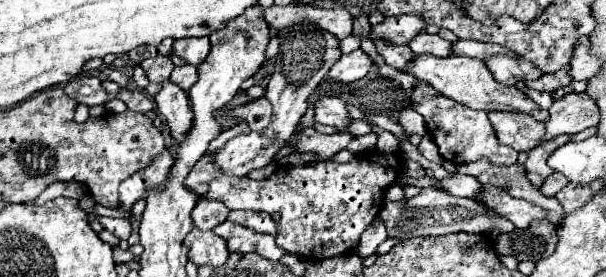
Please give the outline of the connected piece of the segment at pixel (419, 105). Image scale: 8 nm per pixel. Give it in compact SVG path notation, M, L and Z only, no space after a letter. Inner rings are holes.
M417 83L411 99L413 99L413 109L423 115L425 125L427 125L427 133L437 143L439 153L445 161L451 161L451 163L459 165L459 163L469 163L469 161L477 161L481 157L487 157L495 165L517 163L517 151L513 147L501 145L497 141L495 129L491 127L485 111L475 111L475 109L469 109L467 105L463 105L463 103L451 101L449 97L437 93L427 83Z

